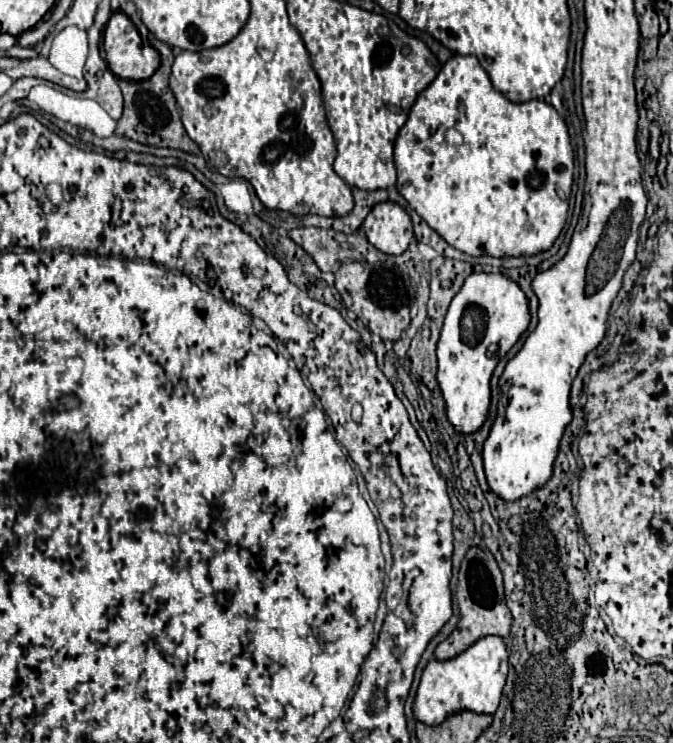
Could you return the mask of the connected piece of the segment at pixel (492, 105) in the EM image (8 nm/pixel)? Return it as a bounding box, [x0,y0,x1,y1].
[394,54,574,256]

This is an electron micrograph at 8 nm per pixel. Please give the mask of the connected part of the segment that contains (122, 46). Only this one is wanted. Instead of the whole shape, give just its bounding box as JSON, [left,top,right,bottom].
[104,12,160,80]

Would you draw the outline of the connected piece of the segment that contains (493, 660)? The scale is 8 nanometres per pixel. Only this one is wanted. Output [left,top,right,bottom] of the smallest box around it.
[414,636,508,726]

